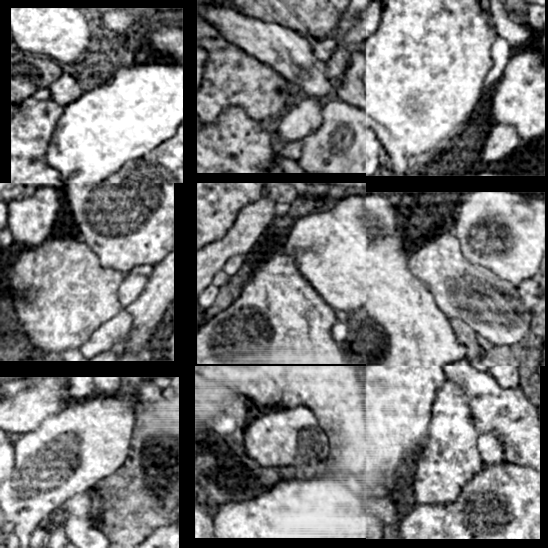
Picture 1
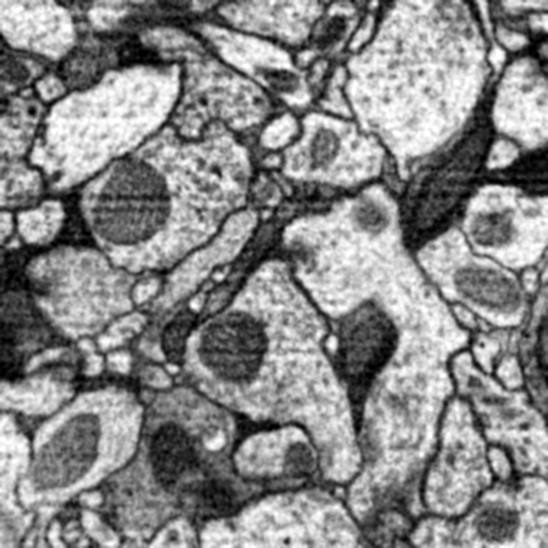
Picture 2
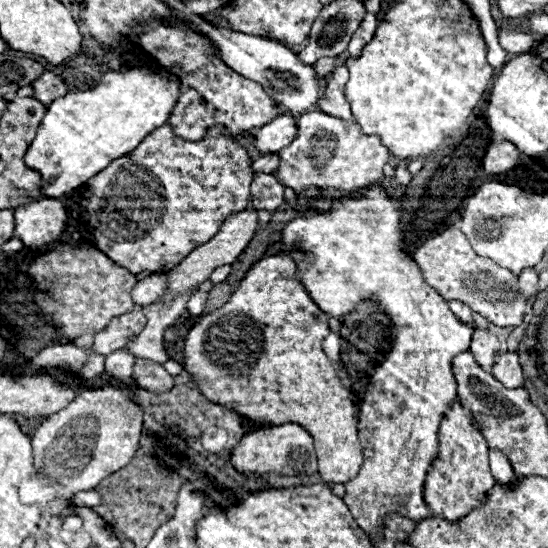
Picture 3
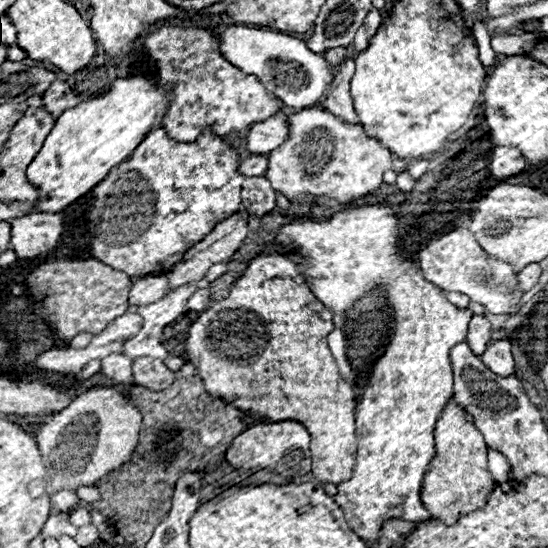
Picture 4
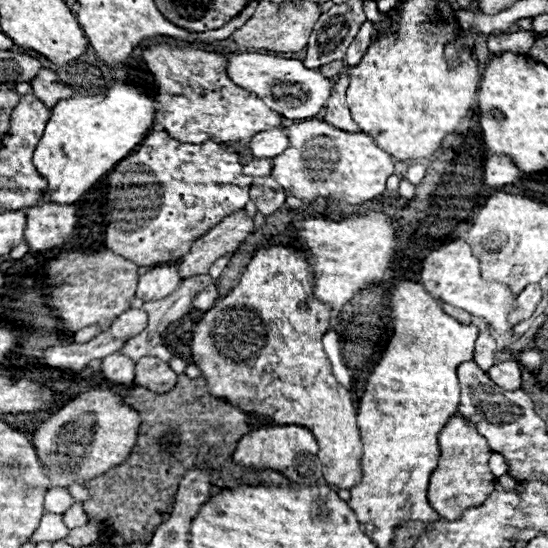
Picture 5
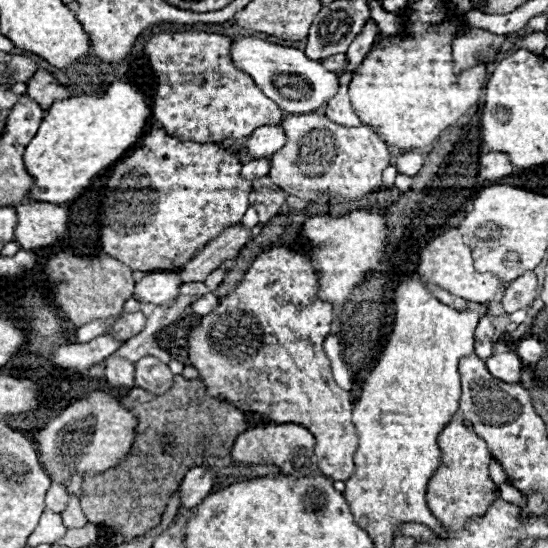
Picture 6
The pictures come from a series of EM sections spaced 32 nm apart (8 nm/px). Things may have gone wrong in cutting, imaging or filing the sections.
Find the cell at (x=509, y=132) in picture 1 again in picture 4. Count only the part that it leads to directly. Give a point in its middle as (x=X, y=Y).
(x=509, y=162)

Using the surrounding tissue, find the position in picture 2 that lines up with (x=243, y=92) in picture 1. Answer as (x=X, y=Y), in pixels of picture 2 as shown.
(x=224, y=103)

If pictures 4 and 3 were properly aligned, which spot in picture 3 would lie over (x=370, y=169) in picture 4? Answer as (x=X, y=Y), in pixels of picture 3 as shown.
(x=371, y=164)

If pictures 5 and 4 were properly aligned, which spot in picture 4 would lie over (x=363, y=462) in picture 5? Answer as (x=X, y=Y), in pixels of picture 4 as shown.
(x=354, y=457)

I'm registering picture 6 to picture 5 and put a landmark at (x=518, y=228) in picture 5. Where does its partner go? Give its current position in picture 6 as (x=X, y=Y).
(x=510, y=217)

